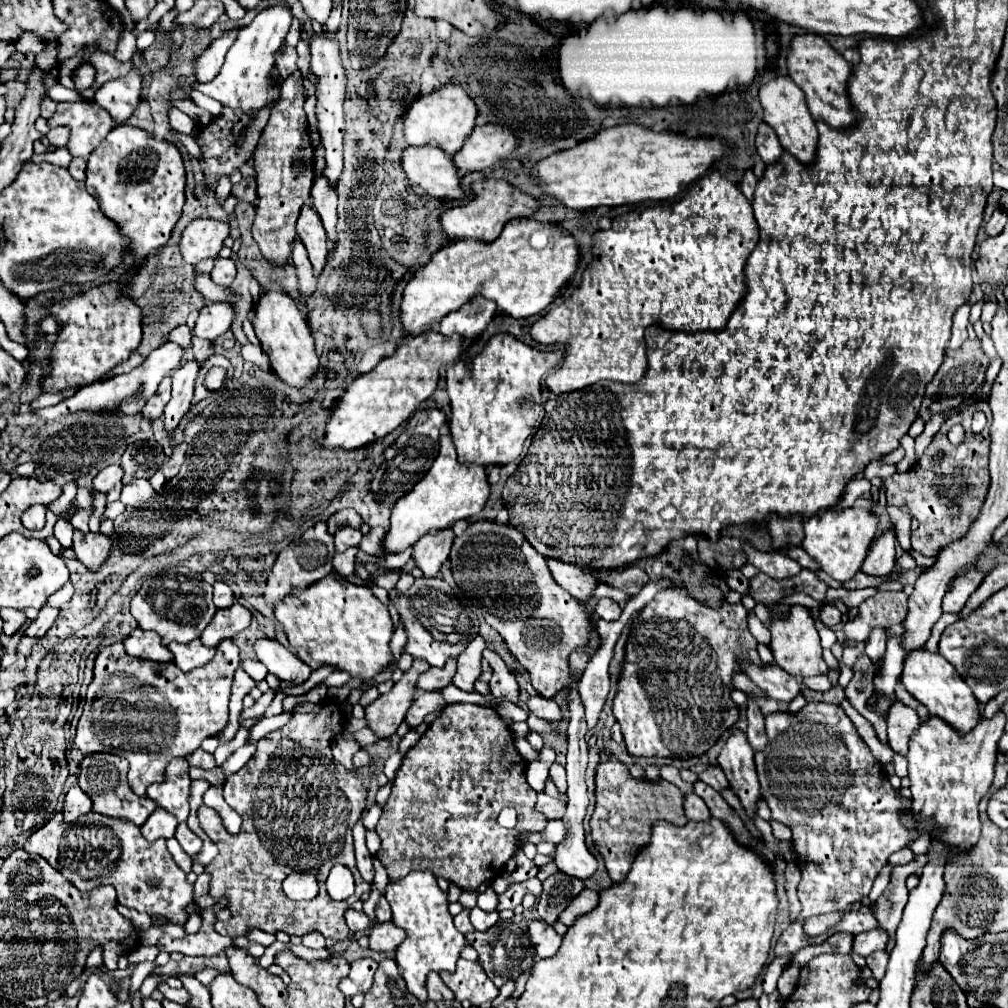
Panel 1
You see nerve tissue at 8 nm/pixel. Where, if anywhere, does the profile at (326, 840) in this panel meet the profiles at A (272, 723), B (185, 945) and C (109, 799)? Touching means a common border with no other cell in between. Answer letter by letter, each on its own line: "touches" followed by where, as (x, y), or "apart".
A: touches (276, 730)
B: touches (220, 934)
C: apart

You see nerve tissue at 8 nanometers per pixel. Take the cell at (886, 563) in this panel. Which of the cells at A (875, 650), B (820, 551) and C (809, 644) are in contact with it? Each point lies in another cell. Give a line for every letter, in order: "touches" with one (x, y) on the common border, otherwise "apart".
A: apart
B: touches (866, 555)
C: apart

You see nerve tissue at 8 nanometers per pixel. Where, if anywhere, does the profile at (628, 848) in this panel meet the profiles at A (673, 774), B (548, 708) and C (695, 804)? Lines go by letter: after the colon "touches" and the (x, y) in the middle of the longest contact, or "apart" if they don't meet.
A: touches (673, 784)
B: apart
C: touches (683, 808)

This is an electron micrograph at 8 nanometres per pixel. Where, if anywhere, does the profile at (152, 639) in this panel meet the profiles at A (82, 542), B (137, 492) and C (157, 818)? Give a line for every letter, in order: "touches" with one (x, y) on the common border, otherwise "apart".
A: apart
B: apart
C: apart

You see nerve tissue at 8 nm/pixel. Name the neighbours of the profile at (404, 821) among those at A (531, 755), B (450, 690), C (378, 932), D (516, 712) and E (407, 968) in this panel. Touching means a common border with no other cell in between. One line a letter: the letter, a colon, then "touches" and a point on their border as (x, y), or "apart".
A: touches (518, 752)
B: touches (470, 702)
C: apart
D: touches (501, 717)
E: touches (416, 870)

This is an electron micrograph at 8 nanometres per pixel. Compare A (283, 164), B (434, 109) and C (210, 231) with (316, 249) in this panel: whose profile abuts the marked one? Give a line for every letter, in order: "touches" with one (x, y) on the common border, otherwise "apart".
A: touches (297, 220)
B: apart
C: apart

